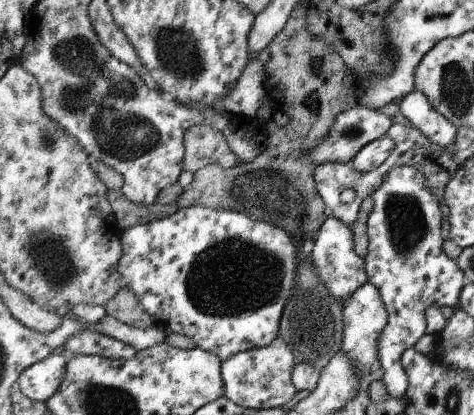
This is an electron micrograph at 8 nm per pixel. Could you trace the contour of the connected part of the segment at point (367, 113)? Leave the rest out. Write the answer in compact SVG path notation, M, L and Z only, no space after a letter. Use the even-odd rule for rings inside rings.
M359 104L349 108L349 110L340 112L333 122L333 126L329 129L327 138L315 150L311 150L314 163L321 164L321 162L327 162L327 160L337 160L337 162L349 164L351 158L354 158L355 154L358 154L365 144L386 135L391 124L394 124L394 121L391 121L383 112Z

